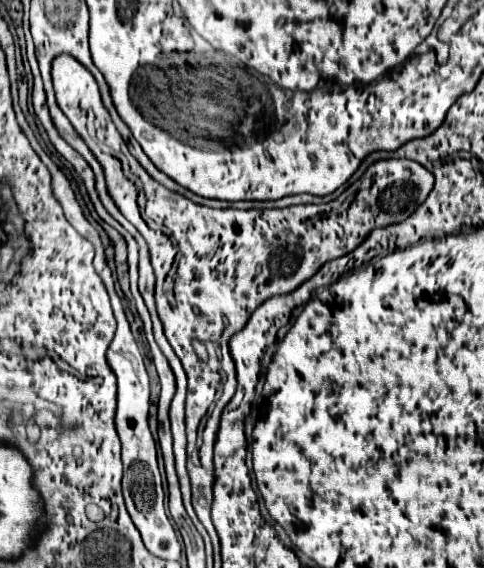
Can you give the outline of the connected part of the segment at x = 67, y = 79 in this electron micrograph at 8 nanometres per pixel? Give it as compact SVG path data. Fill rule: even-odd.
M58 55L52 61L52 81L54 81L54 91L56 91L56 101L58 107L64 111L64 115L70 119L78 135L86 141L90 151L98 157L98 161L104 167L106 173L106 185L116 201L118 209L122 215L144 235L148 247L150 247L150 257L152 257L152 267L156 271L156 307L158 316L162 322L164 333L172 349L176 351L178 359L182 361L182 367L188 377L188 393L186 393L186 435L188 435L188 459L192 453L198 449L196 439L202 433L203 444L199 449L199 457L196 457L196 467L194 475L190 475L190 483L194 483L192 491L192 505L198 509L200 521L204 523L212 545L218 547L218 535L208 517L204 517L204 501L210 505L214 499L214 475L213 447L216 434L219 428L219 420L224 407L230 403L230 399L236 393L236 369L234 369L234 359L230 355L230 339L246 327L250 315L260 307L266 299L292 293L298 289L306 279L318 273L318 269L342 255L352 253L362 241L370 235L372 229L376 227L386 227L392 223L402 223L406 217L410 217L430 195L434 187L434 175L420 163L410 161L410 159L382 159L372 163L366 173L352 183L338 199L324 203L324 205L294 205L286 209L250 209L250 211L238 211L238 209L210 209L192 203L190 199L168 191L160 183L156 183L144 169L142 165L128 153L128 147L120 133L116 131L110 113L102 105L98 85L92 77L92 73L78 63L70 55ZM194 341L202 341L208 349L208 361L198 359L194 351ZM214 403L214 410L206 421L204 431L200 431L200 423L207 413L210 405Z

